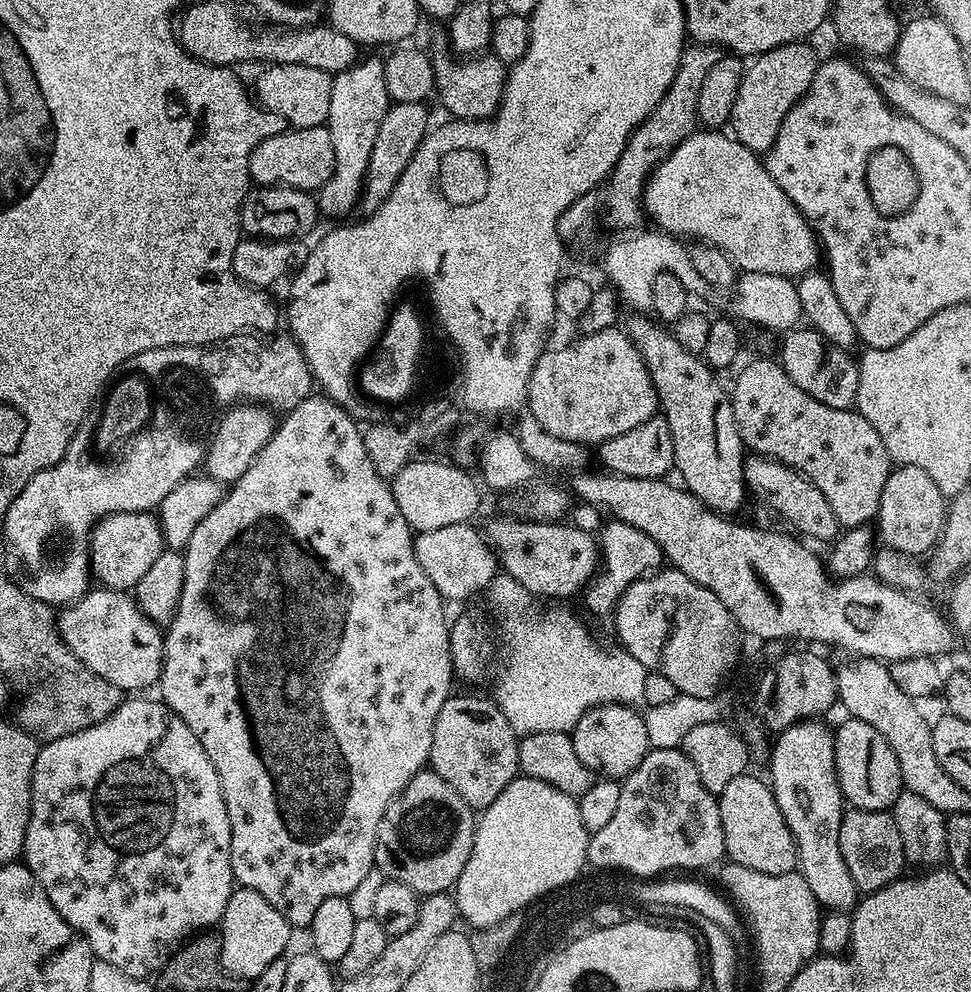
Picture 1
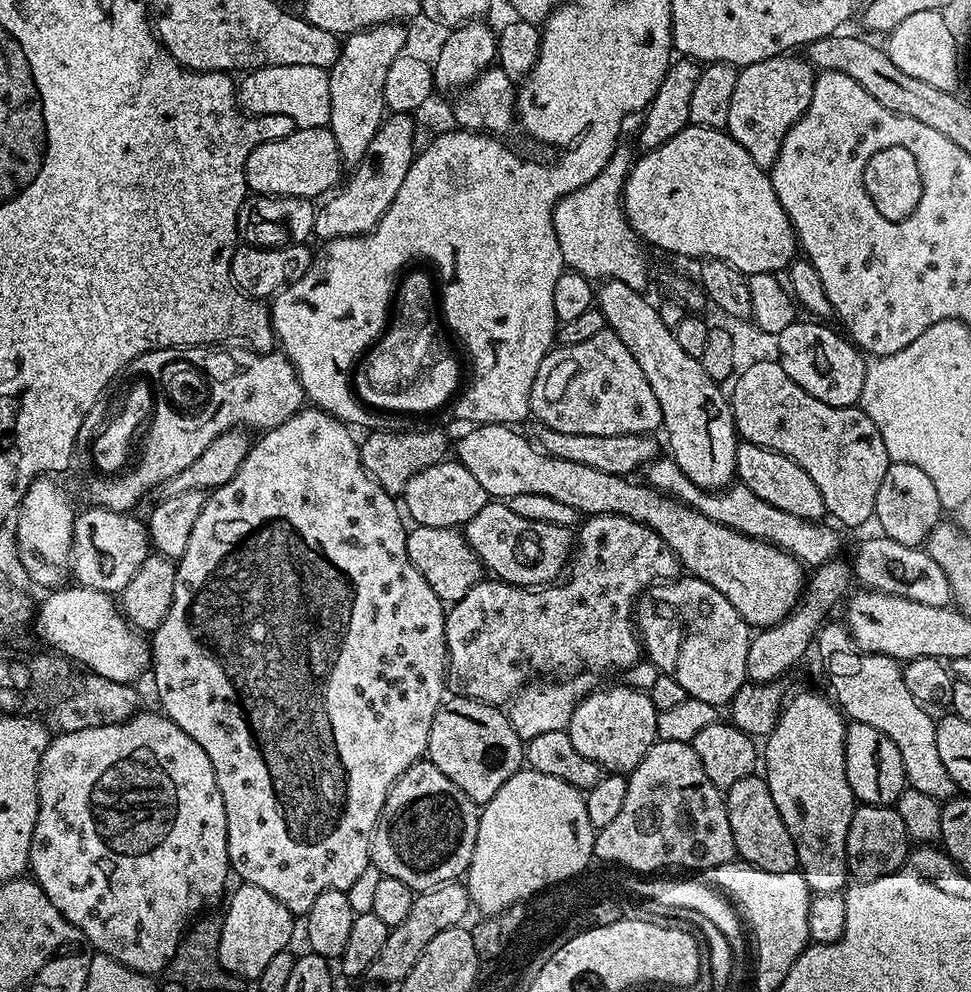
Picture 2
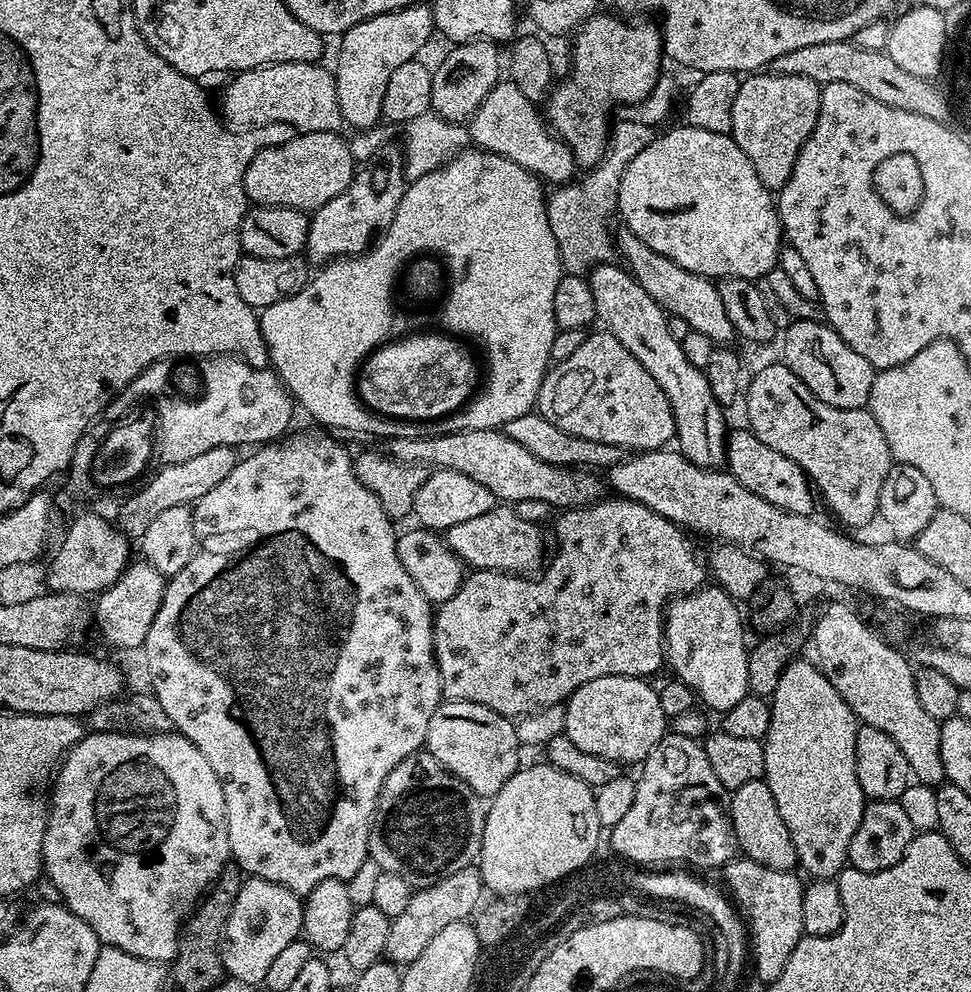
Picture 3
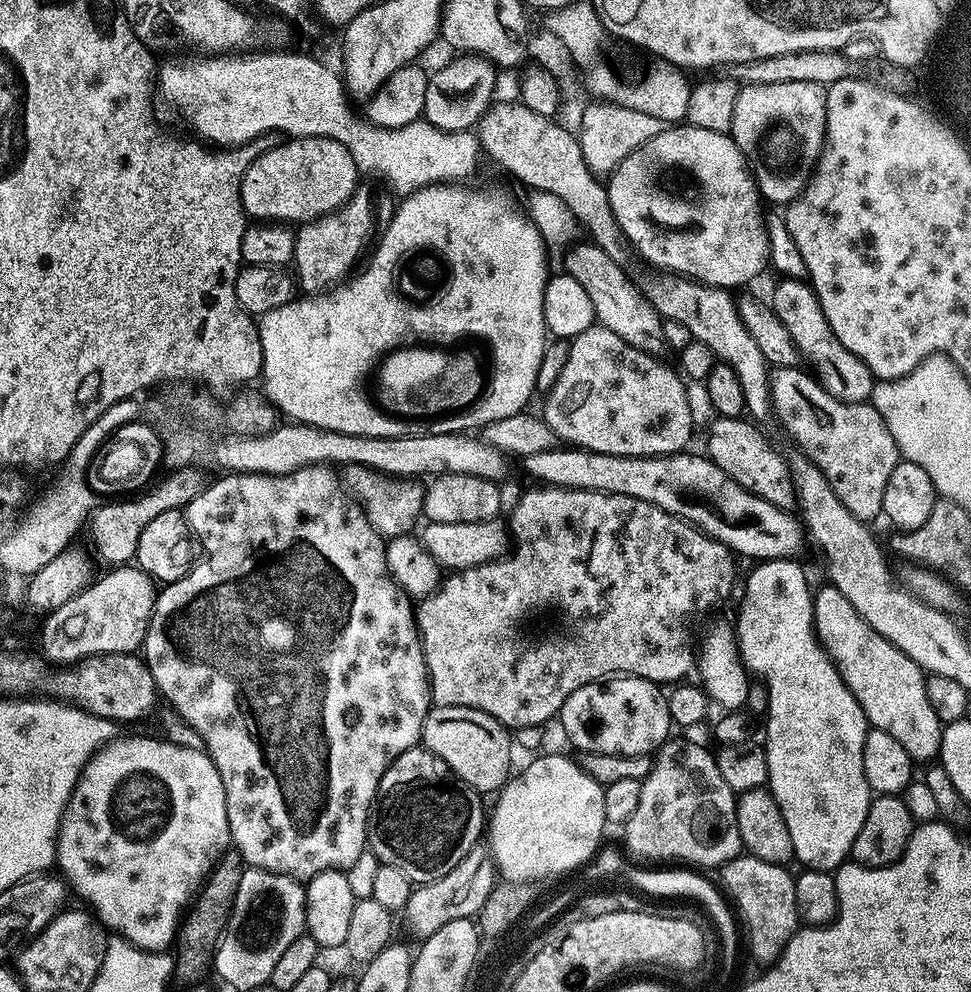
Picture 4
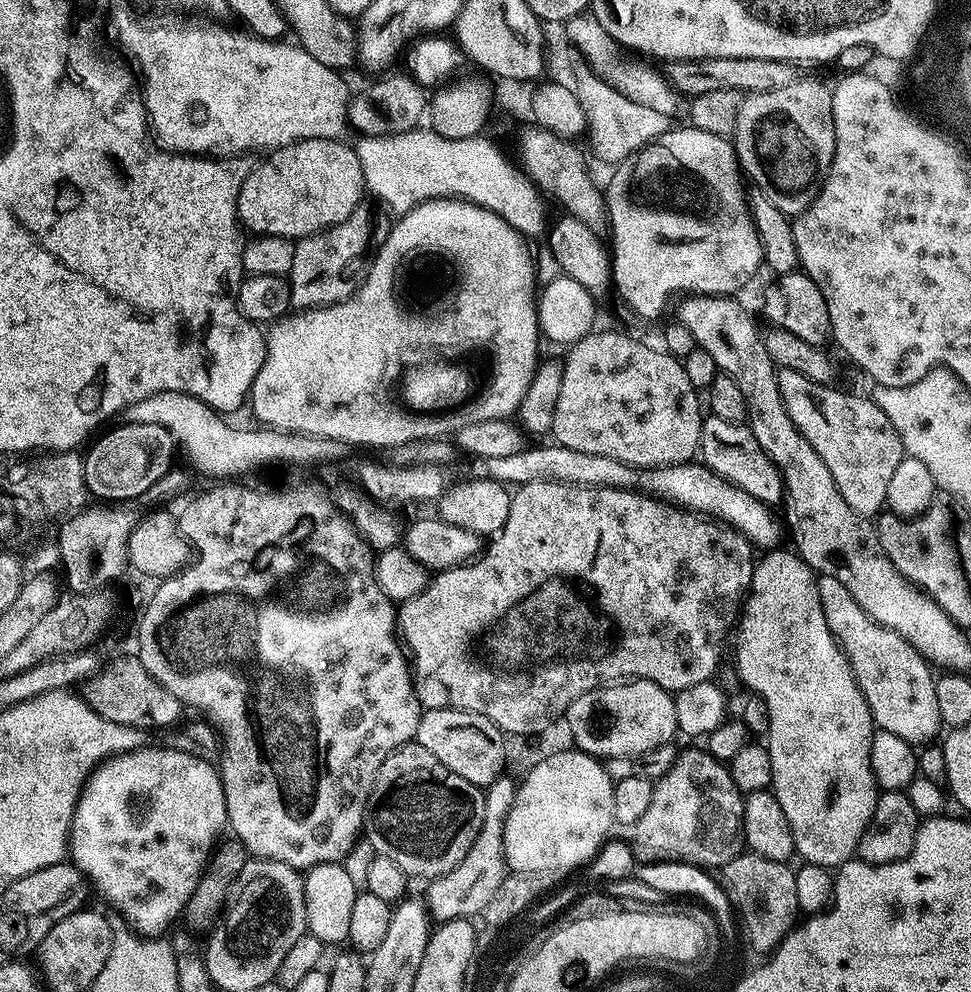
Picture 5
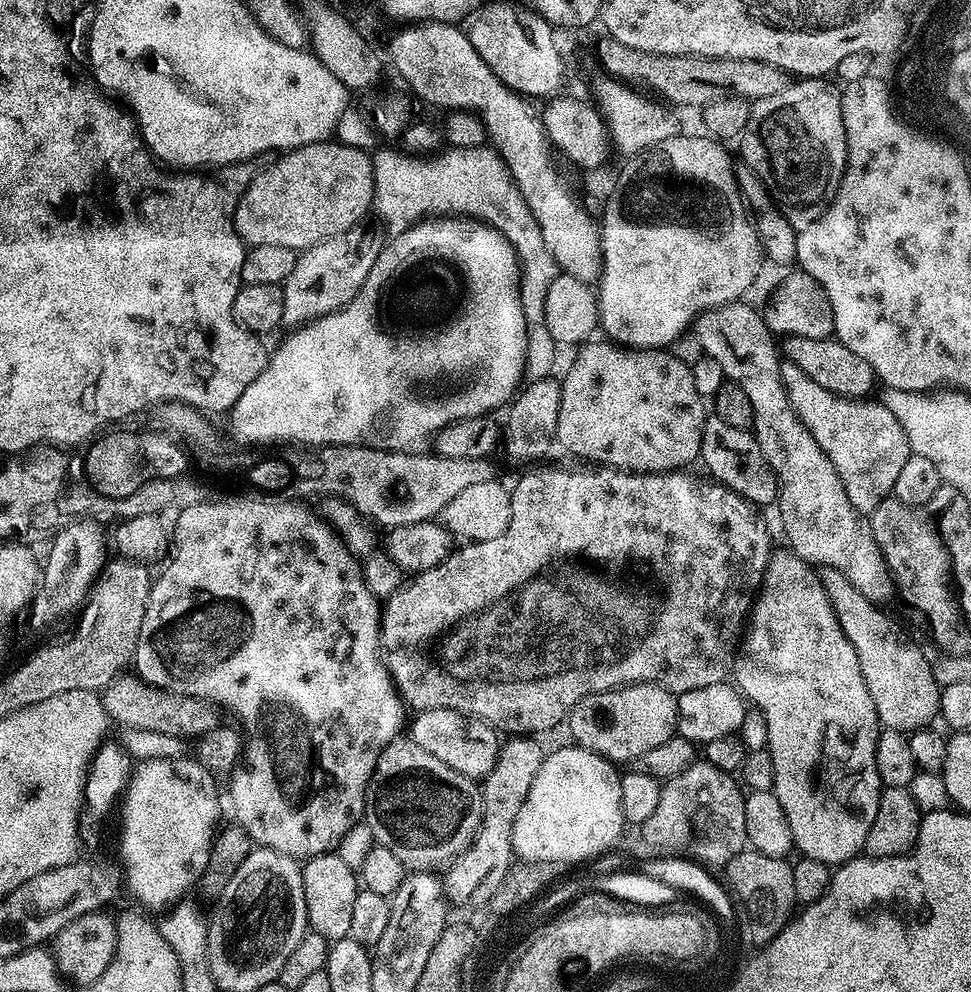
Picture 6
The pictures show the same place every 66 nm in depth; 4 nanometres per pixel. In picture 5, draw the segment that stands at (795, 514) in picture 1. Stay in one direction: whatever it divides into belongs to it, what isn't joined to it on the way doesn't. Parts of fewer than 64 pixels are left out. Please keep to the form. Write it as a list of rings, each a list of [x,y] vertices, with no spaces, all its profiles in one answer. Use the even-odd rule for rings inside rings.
[[[711,414],[703,417],[700,425],[699,459],[703,465],[727,483],[741,488],[747,494],[766,504],[779,505],[784,499],[784,480],[780,477],[780,469],[771,458],[758,446],[758,438],[754,438],[747,423],[735,424],[722,422],[722,418]]]

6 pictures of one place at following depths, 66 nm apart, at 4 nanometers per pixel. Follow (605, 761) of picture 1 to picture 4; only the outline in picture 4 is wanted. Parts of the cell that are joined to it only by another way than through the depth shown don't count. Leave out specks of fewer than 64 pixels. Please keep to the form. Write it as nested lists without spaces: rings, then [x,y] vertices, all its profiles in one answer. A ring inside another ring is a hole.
[[[614,676],[599,684],[587,684],[560,707],[558,721],[564,727],[568,740],[581,753],[598,753],[620,756],[647,756],[655,753],[665,740],[669,739],[674,725],[668,709],[668,697],[665,689],[652,680],[641,676]]]

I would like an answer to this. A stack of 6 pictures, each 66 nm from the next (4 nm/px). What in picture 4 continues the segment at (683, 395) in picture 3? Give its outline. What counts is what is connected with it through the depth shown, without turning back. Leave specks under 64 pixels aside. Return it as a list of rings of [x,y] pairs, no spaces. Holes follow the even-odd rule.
[[[591,242],[583,243],[577,243],[565,253],[562,267],[567,275],[574,278],[574,282],[579,282],[584,287],[586,294],[590,294],[590,302],[594,302],[594,314],[598,323],[606,330],[614,330],[618,338],[638,350],[651,354],[659,353],[659,348],[665,347],[662,317],[654,310],[652,303],[640,293],[636,281],[624,273],[622,266],[613,262],[606,250]]]

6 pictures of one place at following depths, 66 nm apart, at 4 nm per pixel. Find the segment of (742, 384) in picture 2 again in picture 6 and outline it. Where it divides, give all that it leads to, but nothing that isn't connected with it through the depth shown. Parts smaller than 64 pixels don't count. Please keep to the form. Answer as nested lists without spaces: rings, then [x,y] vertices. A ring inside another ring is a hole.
[[[785,363],[781,367],[780,377],[784,379],[784,389],[788,392],[788,401],[791,402],[792,409],[804,423],[814,442],[818,442],[826,458],[830,458],[850,502],[858,511],[870,514],[880,503],[892,496],[894,482],[898,482],[898,473],[914,455],[898,418],[890,414],[890,410],[884,403],[876,401],[875,404],[872,398],[835,396],[830,390],[822,390],[822,386],[814,382],[814,378],[806,378],[806,374],[802,374],[802,370],[798,370],[798,366],[793,364]]]

